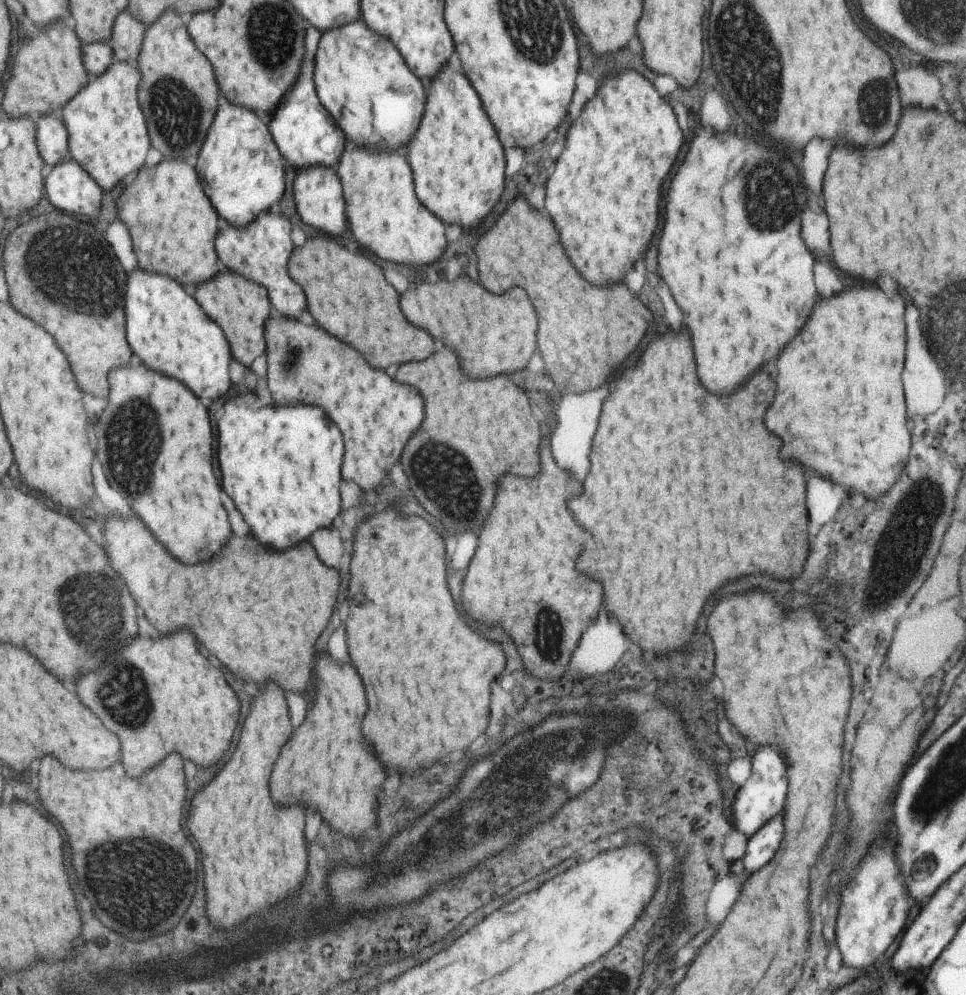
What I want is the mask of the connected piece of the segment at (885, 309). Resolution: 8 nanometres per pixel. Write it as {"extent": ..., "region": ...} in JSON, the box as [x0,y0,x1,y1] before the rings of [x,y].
{"extent":[768,286,910,498],"region":[[[858,286],[854,290],[842,292],[836,298],[830,300],[820,300],[820,306],[816,306],[816,314],[812,314],[812,322],[808,322],[808,330],[788,346],[788,354],[776,362],[778,376],[776,376],[776,386],[780,392],[780,400],[776,402],[776,410],[772,410],[772,420],[768,418],[768,430],[772,434],[780,434],[780,440],[786,444],[784,446],[784,460],[796,460],[802,466],[810,468],[814,474],[820,474],[834,484],[842,486],[846,494],[850,492],[860,492],[864,498],[878,498],[884,492],[888,492],[900,474],[906,468],[908,452],[910,452],[910,432],[908,432],[908,420],[906,420],[906,404],[904,404],[904,386],[902,386],[902,368],[904,368],[904,344],[906,344],[906,322],[904,322],[904,300],[896,294],[894,298],[888,298],[880,288],[872,286]]]}

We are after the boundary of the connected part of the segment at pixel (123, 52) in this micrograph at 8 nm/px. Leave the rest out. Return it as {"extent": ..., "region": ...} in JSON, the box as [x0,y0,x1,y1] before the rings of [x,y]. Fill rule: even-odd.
{"extent":[112,12,147,65],"region":[[[130,12],[120,16],[115,24],[115,36],[112,42],[117,62],[139,65],[144,41],[147,40],[147,29],[145,22],[140,22],[140,19]]]}

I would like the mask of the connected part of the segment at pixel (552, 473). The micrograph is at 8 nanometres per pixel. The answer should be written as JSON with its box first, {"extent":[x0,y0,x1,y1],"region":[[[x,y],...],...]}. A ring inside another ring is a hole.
{"extent":[462,462,602,680],"region":[[[544,462],[544,470],[540,472],[540,478],[516,478],[516,476],[508,476],[506,480],[504,480],[504,492],[502,492],[502,496],[500,496],[500,502],[496,502],[496,510],[492,510],[492,546],[488,546],[488,526],[484,526],[484,530],[482,530],[482,534],[480,534],[480,540],[478,540],[478,550],[476,550],[476,556],[472,558],[472,562],[470,562],[470,568],[468,568],[468,574],[466,574],[466,578],[464,578],[464,586],[462,586],[462,608],[464,608],[464,612],[468,614],[468,616],[472,616],[476,622],[480,622],[480,624],[490,624],[490,626],[500,626],[500,628],[504,628],[506,630],[506,634],[508,636],[512,636],[512,640],[514,640],[514,644],[516,644],[516,648],[518,648],[518,654],[520,654],[520,658],[524,660],[524,666],[526,666],[526,670],[532,674],[532,676],[536,676],[536,678],[546,678],[546,680],[558,680],[564,672],[566,672],[566,666],[568,666],[568,662],[570,662],[570,658],[572,658],[572,654],[574,654],[574,650],[576,650],[576,646],[578,646],[578,640],[580,640],[580,636],[586,632],[586,628],[590,626],[590,622],[594,621],[596,616],[598,616],[598,612],[600,612],[600,606],[602,606],[602,586],[598,584],[598,582],[594,582],[594,580],[590,580],[588,576],[584,576],[584,574],[578,574],[576,572],[576,568],[574,568],[574,564],[576,564],[576,560],[574,558],[578,558],[580,556],[580,548],[584,546],[584,536],[580,536],[582,534],[582,528],[576,524],[576,520],[574,520],[574,516],[572,516],[572,512],[566,508],[566,502],[568,500],[572,500],[574,496],[580,496],[582,492],[580,492],[580,488],[578,486],[574,486],[574,480],[566,474],[566,472],[562,472],[562,470],[558,470],[558,468],[548,468],[546,466],[546,462]],[[560,542],[564,542],[564,544],[578,544],[580,548],[578,550],[556,550],[556,546],[560,544]]]}

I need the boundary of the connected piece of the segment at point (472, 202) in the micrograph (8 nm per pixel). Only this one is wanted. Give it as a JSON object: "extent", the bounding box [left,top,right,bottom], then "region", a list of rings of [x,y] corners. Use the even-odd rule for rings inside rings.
{"extent":[404,68,504,228],"region":[[[450,68],[432,82],[428,92],[428,114],[424,114],[424,126],[420,126],[420,134],[416,134],[416,142],[412,142],[412,150],[404,150],[408,154],[408,162],[414,170],[416,196],[428,210],[432,210],[444,224],[458,224],[474,228],[478,226],[498,204],[504,192],[504,150],[498,142],[494,126],[490,124],[486,112],[482,110],[482,102],[470,82]]]}

